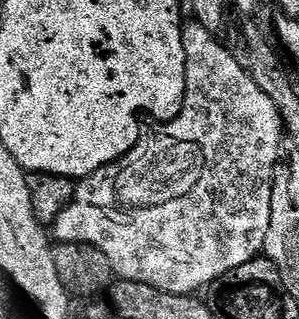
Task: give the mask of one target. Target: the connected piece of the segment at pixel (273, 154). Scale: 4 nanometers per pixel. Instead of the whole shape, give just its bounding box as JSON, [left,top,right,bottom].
[55,20,283,291]

